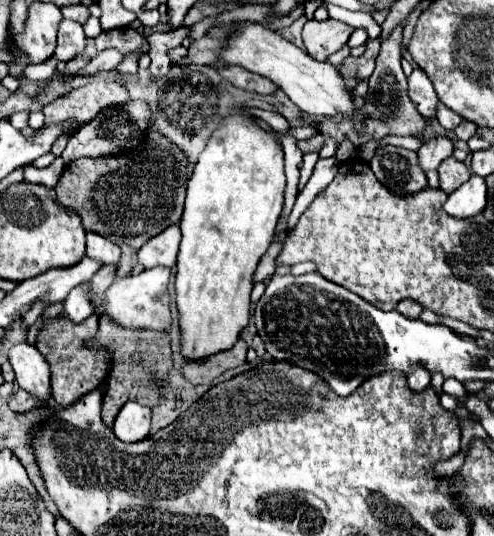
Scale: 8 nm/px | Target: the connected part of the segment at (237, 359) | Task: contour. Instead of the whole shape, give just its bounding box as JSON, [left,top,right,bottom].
[183,340,247,384]

